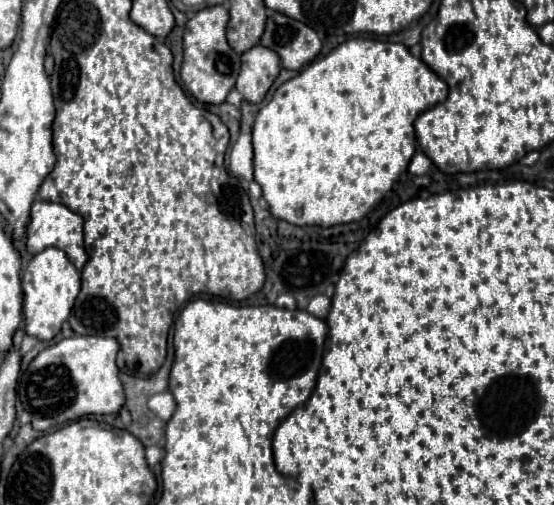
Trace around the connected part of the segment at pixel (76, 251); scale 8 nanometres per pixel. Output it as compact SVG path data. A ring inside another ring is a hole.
M37 200L31 208L31 222L27 226L27 252L35 256L47 246L57 246L59 250L65 250L65 254L69 254L69 260L73 262L73 266L77 266L77 270L81 270L87 262L87 252L83 244L83 218L71 212L67 206Z

